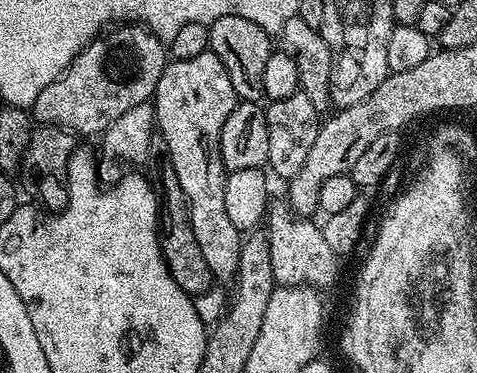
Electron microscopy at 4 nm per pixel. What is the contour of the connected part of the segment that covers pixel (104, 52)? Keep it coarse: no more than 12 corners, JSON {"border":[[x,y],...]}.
{"border":[[139,24],[93,38],[30,113],[103,135],[155,95],[165,43]]}

